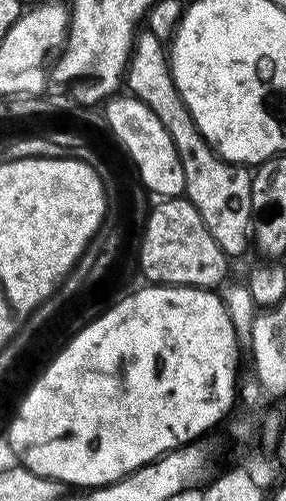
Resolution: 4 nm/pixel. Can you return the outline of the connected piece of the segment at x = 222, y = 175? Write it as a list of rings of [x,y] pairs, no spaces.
[[[148,28],[136,37],[135,46],[131,49],[125,86],[131,89],[128,90],[130,97],[145,103],[157,116],[157,120],[165,124],[177,148],[181,172],[185,172],[183,194],[193,204],[193,208],[201,212],[201,220],[205,220],[205,228],[209,228],[213,240],[217,240],[219,247],[229,256],[241,253],[247,244],[249,246],[249,231],[252,229],[252,171],[219,157],[207,139],[201,136],[197,124],[193,124],[193,116],[189,116],[189,108],[185,108],[177,92],[177,84],[171,75],[168,47]]]

